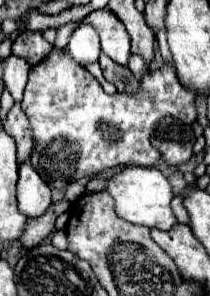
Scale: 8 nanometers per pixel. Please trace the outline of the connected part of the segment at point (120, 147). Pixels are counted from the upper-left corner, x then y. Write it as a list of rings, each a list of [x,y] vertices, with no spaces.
[[[52,49],[52,53],[32,67],[28,75],[28,85],[24,89],[22,99],[22,111],[30,119],[32,131],[34,131],[34,151],[32,151],[32,165],[40,173],[40,177],[54,189],[64,189],[72,181],[78,181],[82,177],[90,177],[92,173],[106,171],[112,167],[122,165],[140,165],[140,167],[154,167],[160,159],[160,151],[152,147],[150,137],[154,133],[154,127],[164,117],[172,117],[176,121],[194,123],[194,93],[182,89],[174,63],[164,63],[158,71],[150,71],[144,75],[144,83],[140,93],[136,95],[124,95],[114,93],[108,95],[100,87],[100,83],[80,65],[74,65],[66,53],[60,49]]]

